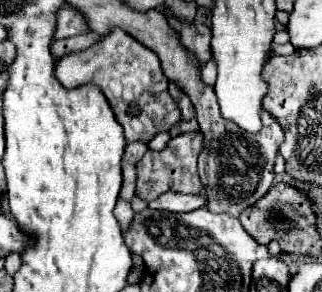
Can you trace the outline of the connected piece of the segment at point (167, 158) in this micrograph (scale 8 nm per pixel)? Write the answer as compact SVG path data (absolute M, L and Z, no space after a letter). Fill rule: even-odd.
M199 132L181 134L169 140L169 144L163 150L149 150L139 162L137 162L137 184L135 194L151 202L159 198L165 192L179 192L179 194L201 194L203 186L197 176L197 156L203 146L203 136Z

